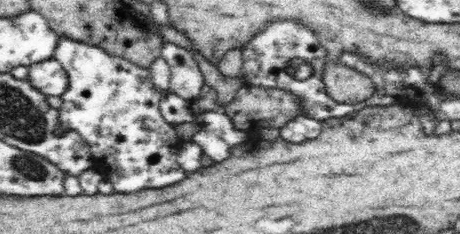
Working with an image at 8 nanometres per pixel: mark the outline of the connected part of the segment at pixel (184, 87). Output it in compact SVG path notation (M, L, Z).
M164 39L160 57L170 66L169 91L178 94L180 98L196 99L206 83L194 54Z

